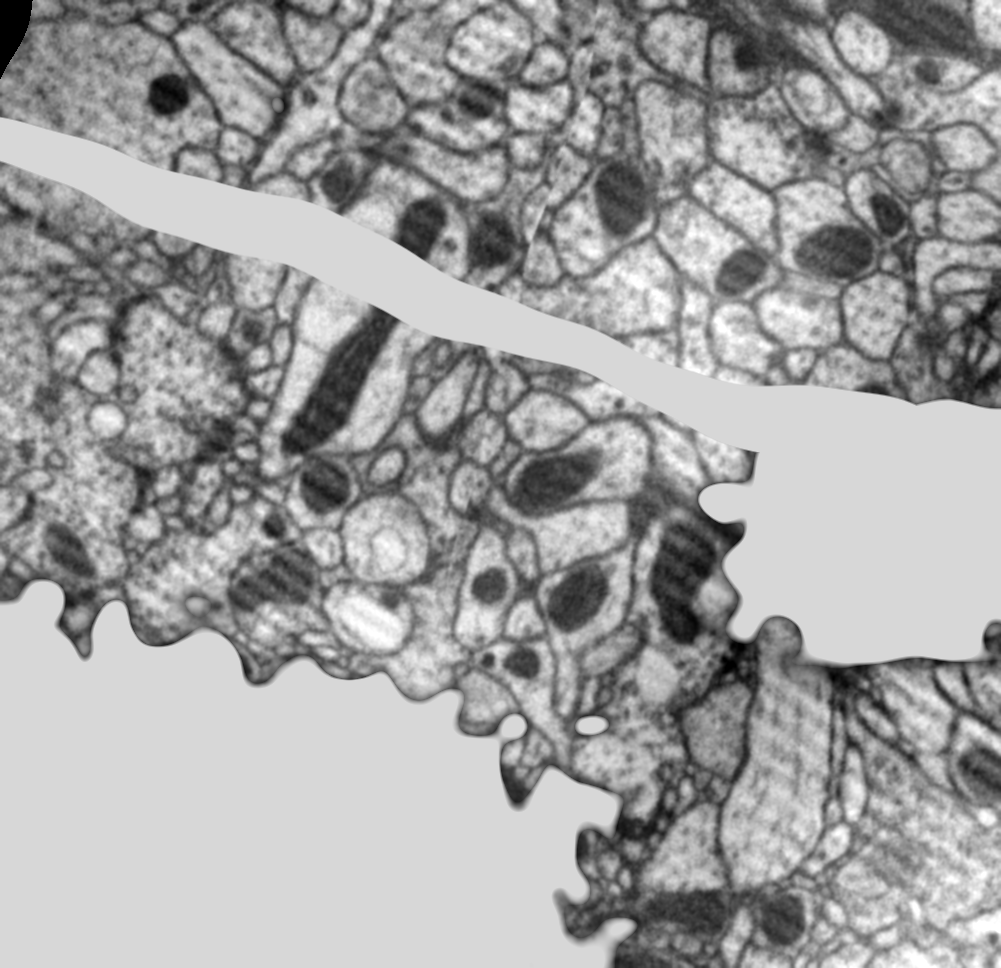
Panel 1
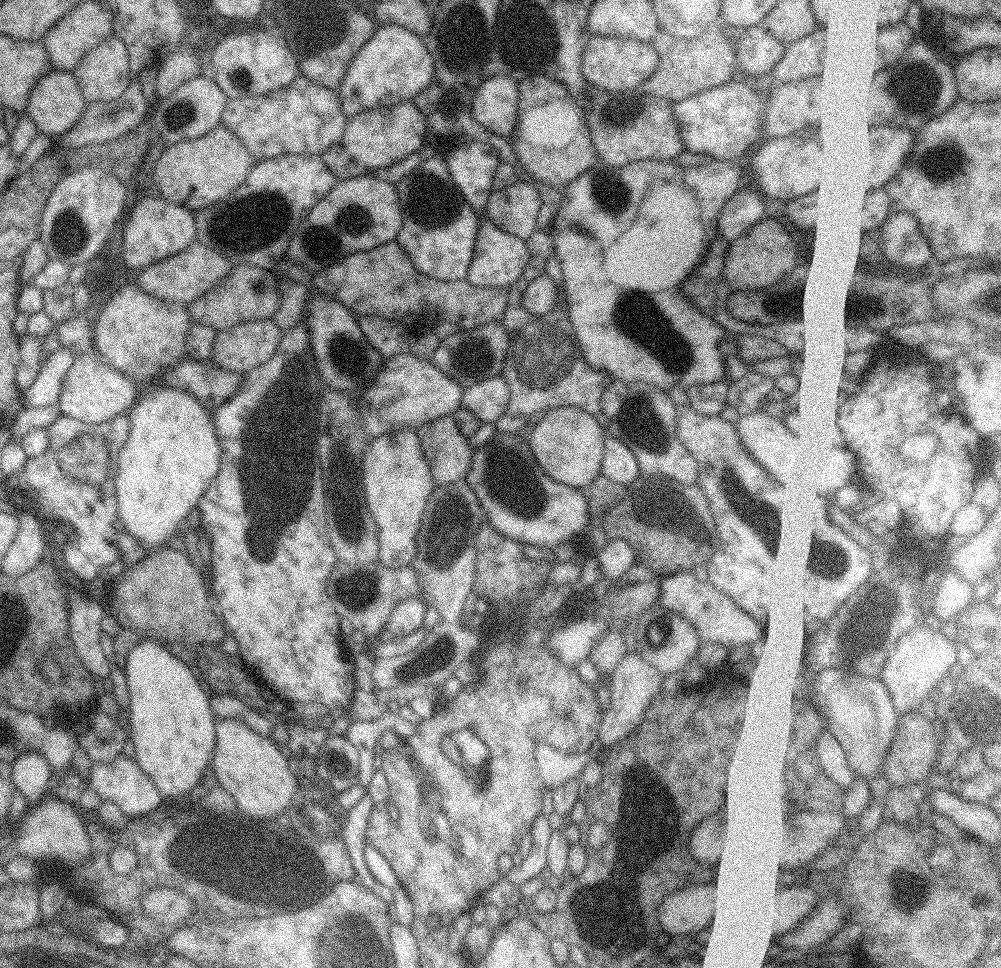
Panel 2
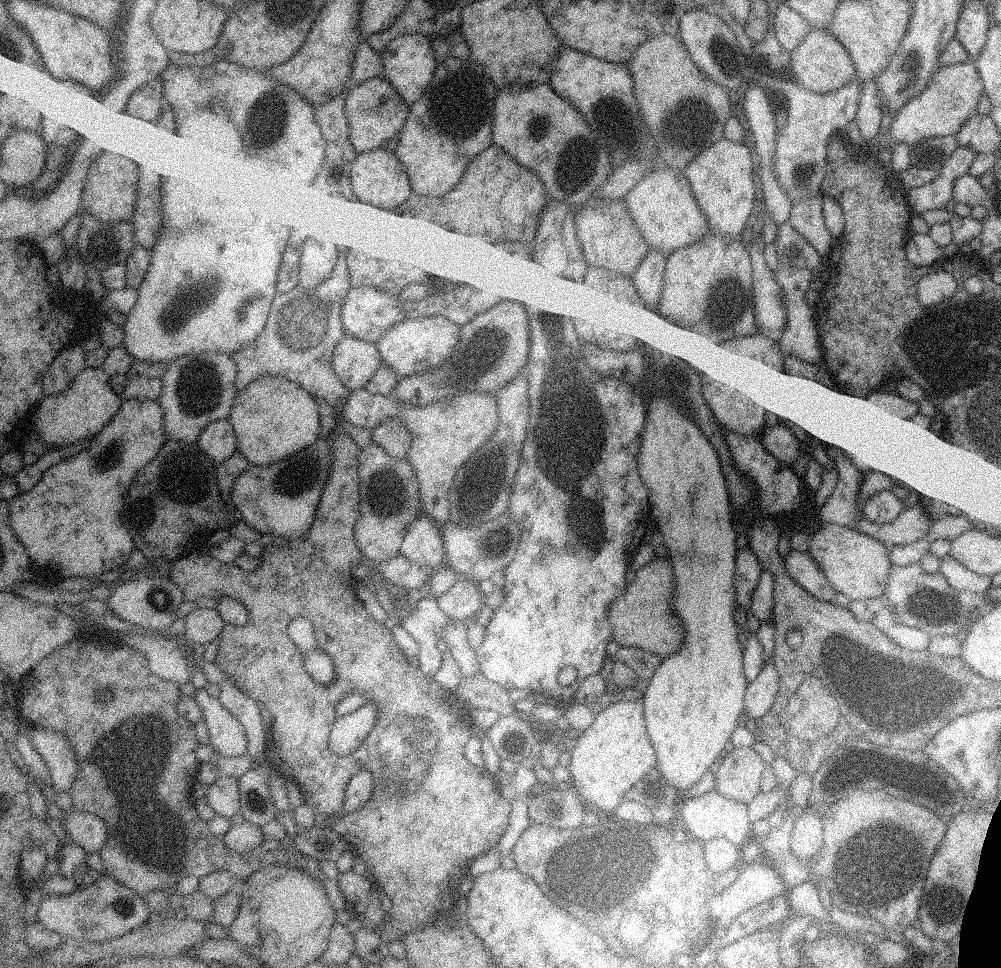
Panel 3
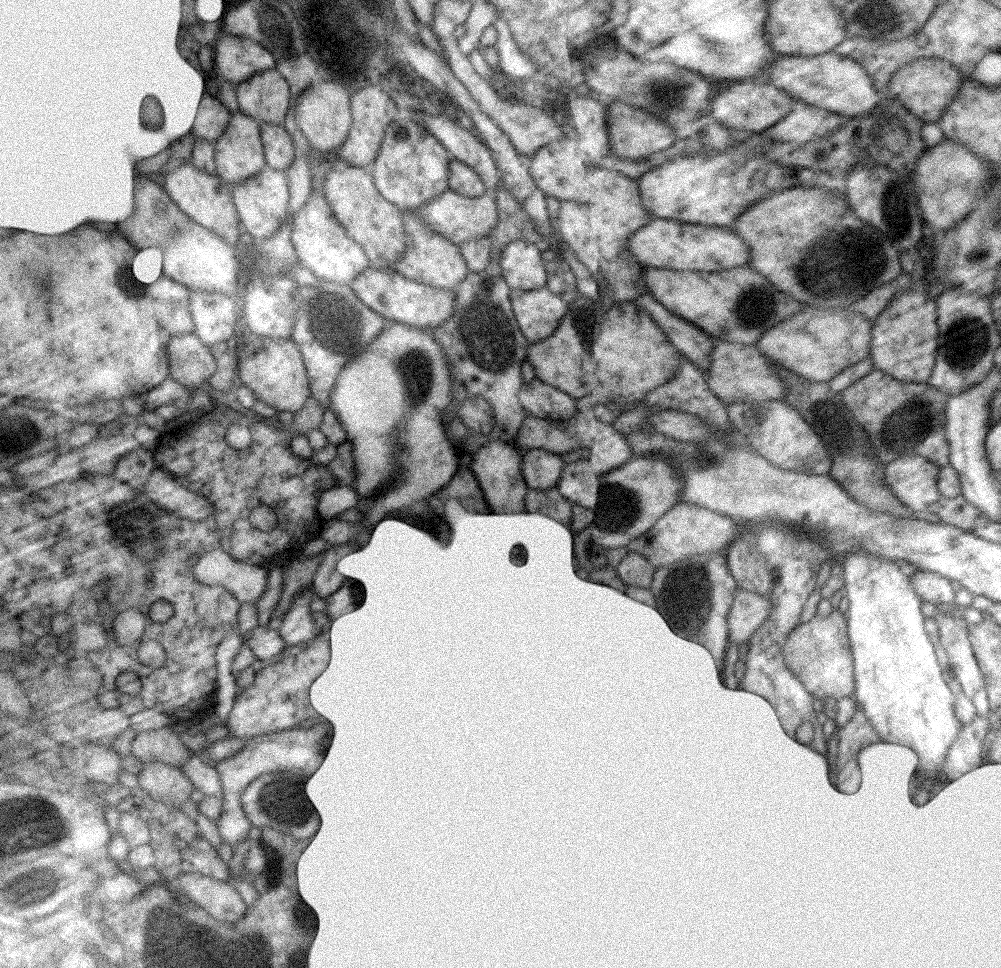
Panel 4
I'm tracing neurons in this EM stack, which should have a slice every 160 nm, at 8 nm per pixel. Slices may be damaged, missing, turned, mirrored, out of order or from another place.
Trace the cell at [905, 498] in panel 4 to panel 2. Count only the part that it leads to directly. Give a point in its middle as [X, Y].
[93, 390]

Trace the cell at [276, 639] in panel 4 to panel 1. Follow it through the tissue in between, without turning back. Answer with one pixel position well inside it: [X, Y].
[147, 526]

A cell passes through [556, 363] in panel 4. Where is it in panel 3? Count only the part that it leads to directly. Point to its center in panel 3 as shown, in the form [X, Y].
[453, 123]

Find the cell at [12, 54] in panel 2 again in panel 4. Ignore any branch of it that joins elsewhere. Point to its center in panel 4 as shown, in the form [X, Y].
[993, 119]

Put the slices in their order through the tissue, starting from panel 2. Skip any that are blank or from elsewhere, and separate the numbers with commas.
2, 3, 1, 4

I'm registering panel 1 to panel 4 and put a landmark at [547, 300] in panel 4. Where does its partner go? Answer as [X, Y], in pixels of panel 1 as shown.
[580, 161]

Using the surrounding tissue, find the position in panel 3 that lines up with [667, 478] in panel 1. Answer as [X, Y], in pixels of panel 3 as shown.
[541, 362]

